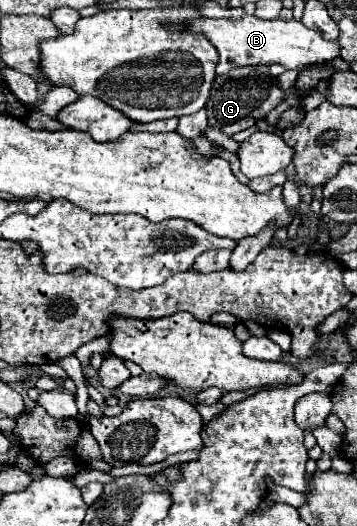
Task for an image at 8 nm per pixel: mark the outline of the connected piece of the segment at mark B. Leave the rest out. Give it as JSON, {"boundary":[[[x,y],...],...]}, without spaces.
{"boundary":[[[244,16],[242,20],[222,18],[200,18],[188,24],[190,32],[204,34],[218,50],[220,60],[216,64],[216,74],[228,74],[234,68],[242,66],[270,66],[282,64],[286,70],[298,70],[316,62],[330,62],[340,56],[340,42],[326,40],[322,34],[308,30],[300,20],[260,20],[256,16]]]}

